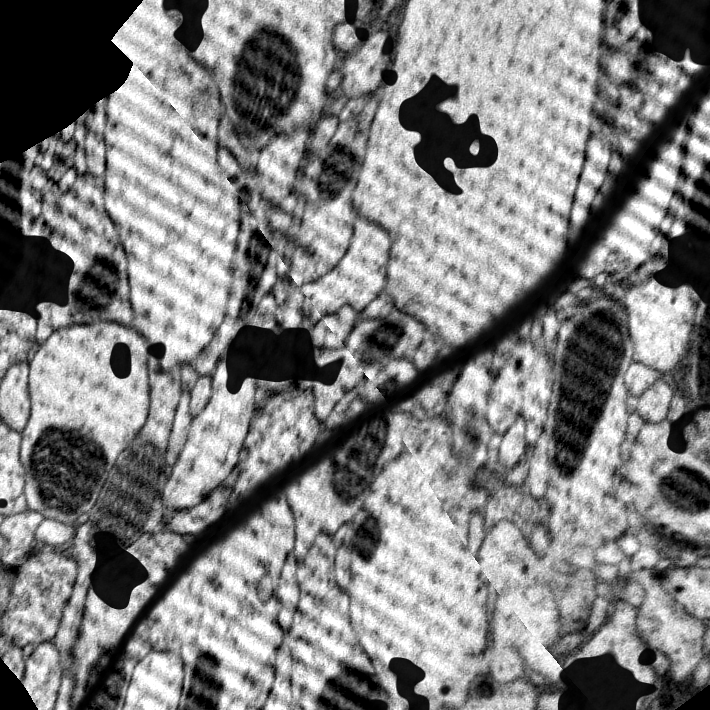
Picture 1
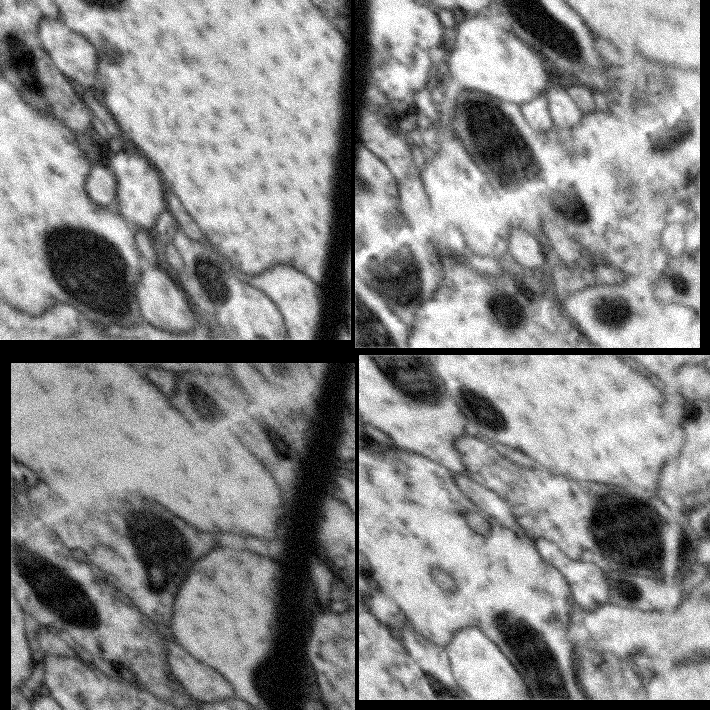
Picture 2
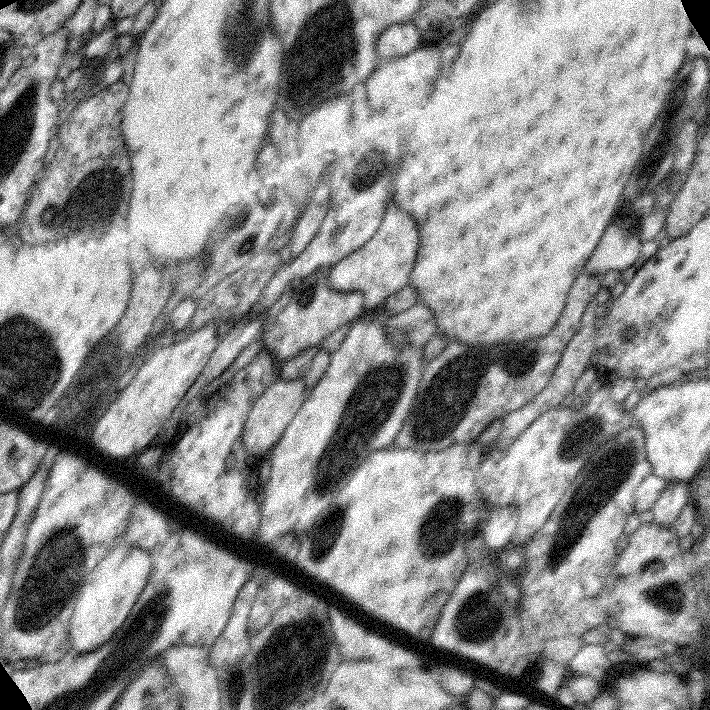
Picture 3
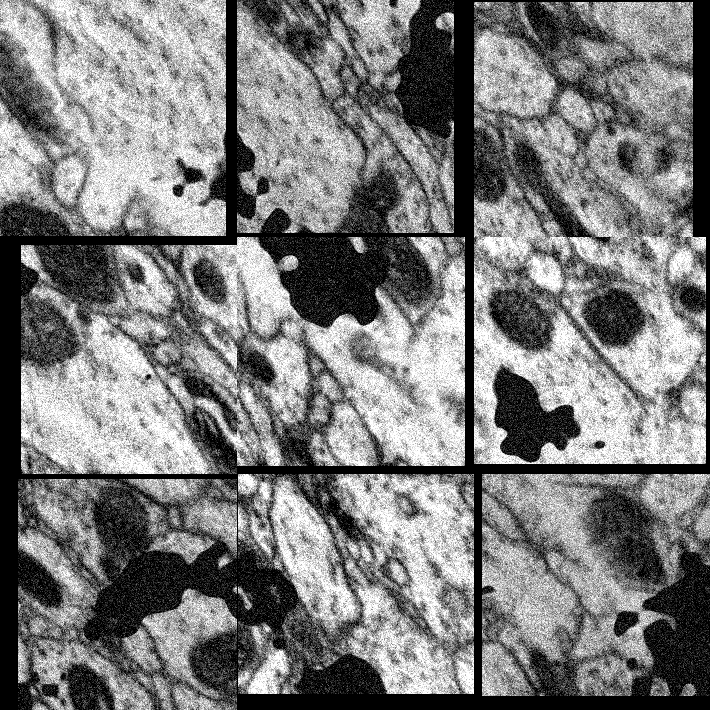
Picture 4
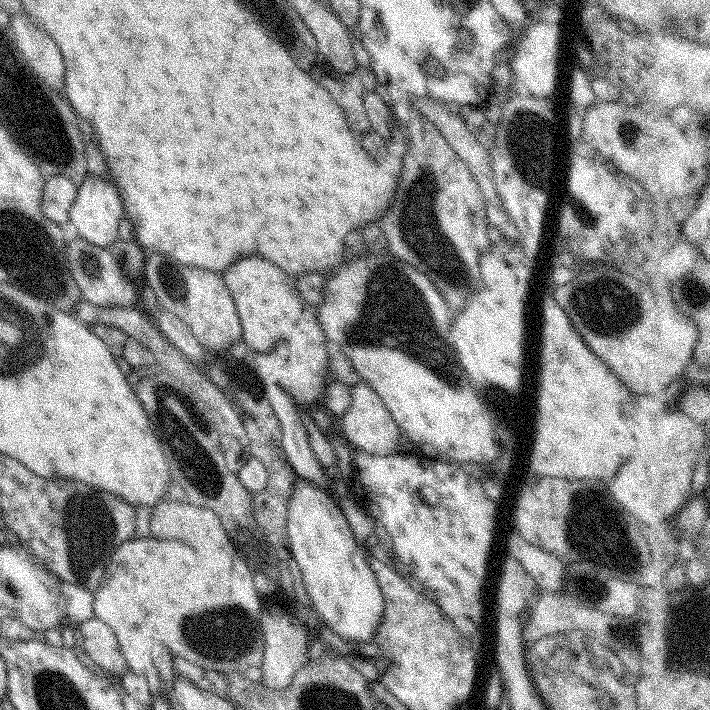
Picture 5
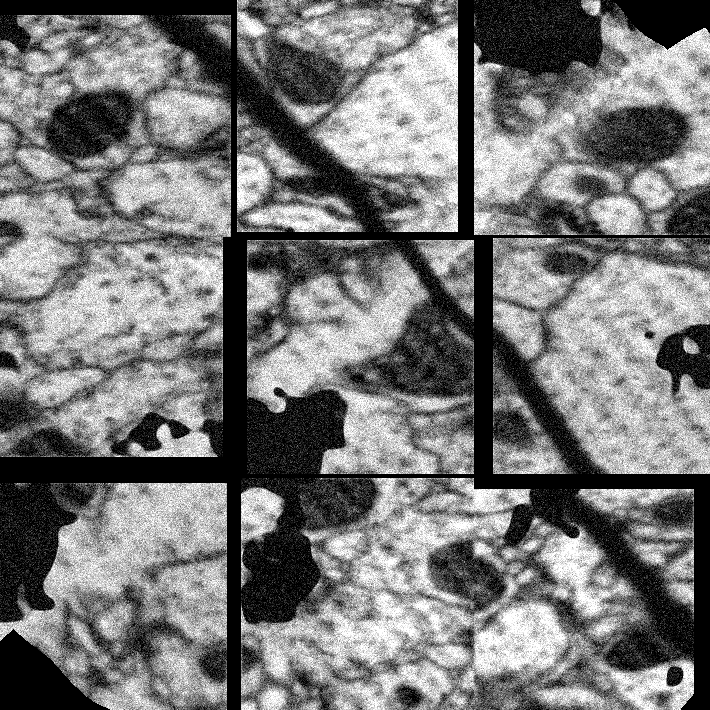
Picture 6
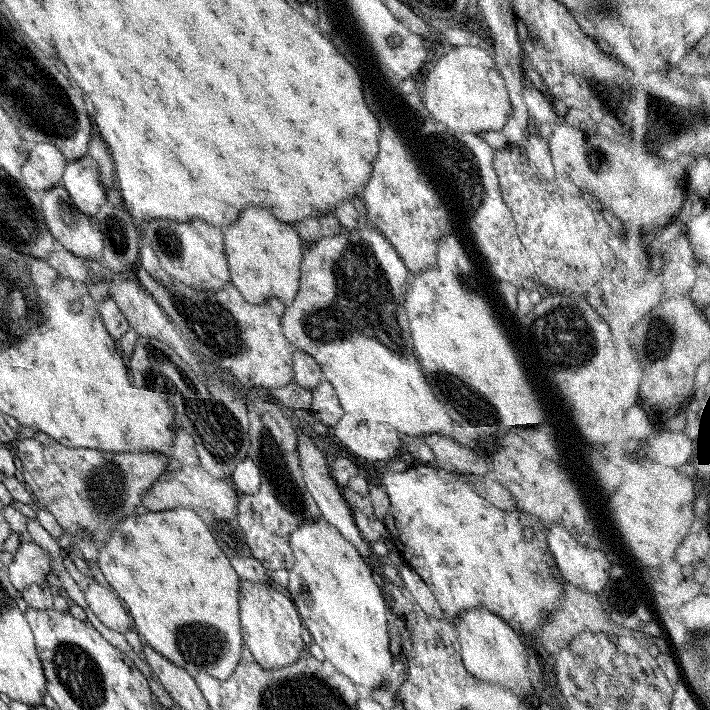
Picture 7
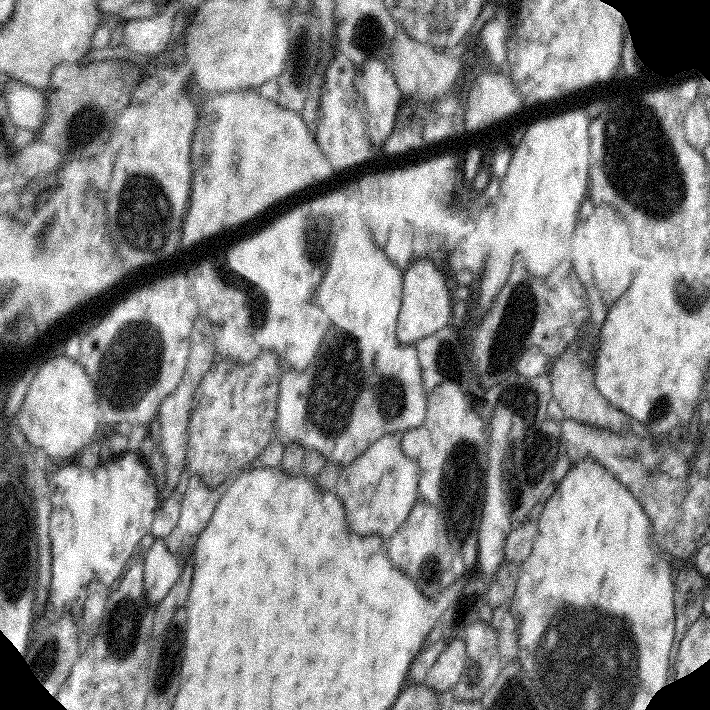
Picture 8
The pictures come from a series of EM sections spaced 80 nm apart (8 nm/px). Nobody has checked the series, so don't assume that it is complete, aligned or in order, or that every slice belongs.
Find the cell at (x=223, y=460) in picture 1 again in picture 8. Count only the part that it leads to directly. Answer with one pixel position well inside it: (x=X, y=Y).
(x=537, y=207)

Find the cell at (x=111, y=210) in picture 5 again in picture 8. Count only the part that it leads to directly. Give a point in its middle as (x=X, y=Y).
(x=444, y=674)

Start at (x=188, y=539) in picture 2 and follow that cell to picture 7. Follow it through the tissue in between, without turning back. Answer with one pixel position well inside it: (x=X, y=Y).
(x=89, y=492)

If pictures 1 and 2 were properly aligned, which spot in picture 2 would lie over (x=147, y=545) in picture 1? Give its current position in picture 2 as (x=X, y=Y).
(x=327, y=652)

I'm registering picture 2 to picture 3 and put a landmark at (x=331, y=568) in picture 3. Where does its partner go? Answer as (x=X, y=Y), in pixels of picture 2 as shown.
(x=510, y=414)

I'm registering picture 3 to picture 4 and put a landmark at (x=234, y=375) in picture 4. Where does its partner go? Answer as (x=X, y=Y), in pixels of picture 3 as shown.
(x=296, y=224)

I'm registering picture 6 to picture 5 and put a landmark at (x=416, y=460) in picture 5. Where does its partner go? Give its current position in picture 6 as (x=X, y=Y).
(x=259, y=324)

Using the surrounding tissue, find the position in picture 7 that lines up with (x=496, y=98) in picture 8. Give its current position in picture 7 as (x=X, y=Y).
(x=490, y=649)

